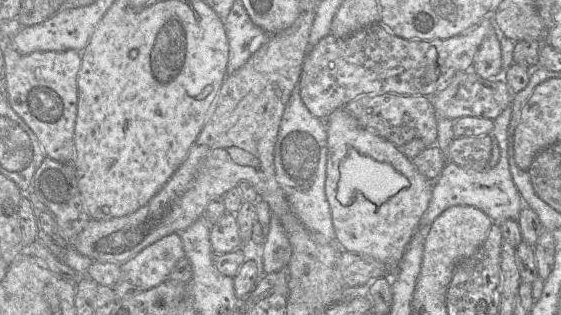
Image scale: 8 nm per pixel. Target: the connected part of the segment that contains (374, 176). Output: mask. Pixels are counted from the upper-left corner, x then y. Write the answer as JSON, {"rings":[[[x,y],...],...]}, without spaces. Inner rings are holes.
{"rings":[[[354,148],[348,149],[346,157],[339,164],[339,172],[336,198],[343,206],[348,206],[353,202],[356,191],[361,192],[376,206],[381,206],[390,197],[409,186],[407,178],[397,172],[390,164],[362,155]]]}

